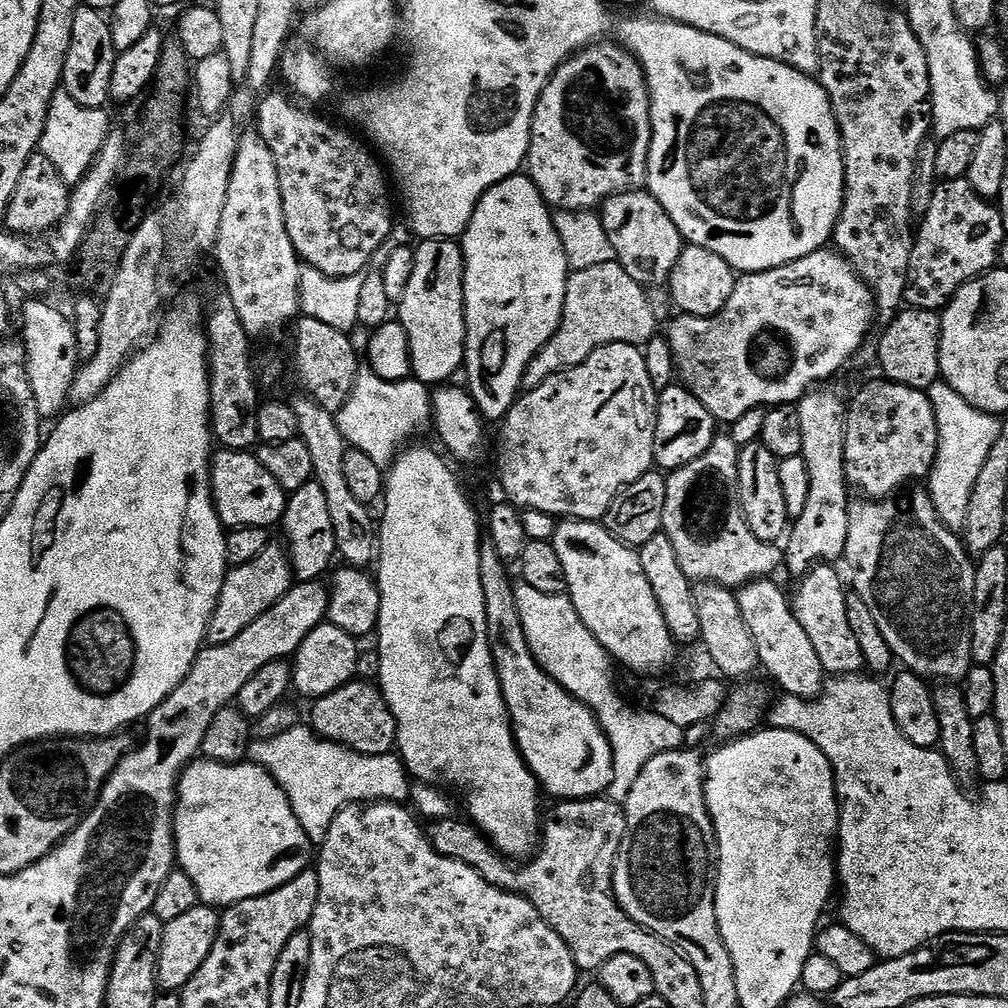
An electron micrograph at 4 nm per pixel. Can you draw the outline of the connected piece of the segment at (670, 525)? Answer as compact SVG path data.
M717 434L702 458L694 458L694 462L675 469L667 477L662 530L670 542L674 542L674 554L678 554L678 566L682 566L682 574L686 574L686 578L696 584L721 584L724 588L739 590L751 580L771 577L772 571L776 567L779 569L782 564L781 549L776 544L767 544L754 538L750 526L746 526L738 494L740 450L741 445L736 444L730 434Z

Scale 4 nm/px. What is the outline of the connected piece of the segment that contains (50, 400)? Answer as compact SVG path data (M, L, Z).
M32 298L24 308L24 353L28 359L28 377L30 390L34 390L34 402L41 417L56 418L68 400L68 391L76 377L76 370L81 363L80 351L76 348L76 330L71 319L68 320L56 308L43 304L40 298Z

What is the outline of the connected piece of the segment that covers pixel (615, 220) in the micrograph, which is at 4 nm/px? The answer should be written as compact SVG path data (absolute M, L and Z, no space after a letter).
M647 190L623 192L605 200L598 209L598 215L602 226L606 226L606 234L610 234L610 242L614 246L616 255L615 263L623 266L626 274L630 274L630 278L634 278L634 282L645 286L667 285L672 273L676 270L678 258L686 247L686 241L684 235L678 230L678 226L674 226L670 214L666 214L666 210L662 210L658 198L654 198Z

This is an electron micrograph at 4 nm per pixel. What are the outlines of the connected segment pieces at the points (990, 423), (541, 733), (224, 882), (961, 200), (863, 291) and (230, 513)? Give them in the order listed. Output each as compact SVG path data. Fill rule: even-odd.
M937 382L927 388L930 406L934 406L934 418L938 430L936 461L932 463L932 473L926 477L926 488L934 502L936 519L957 534L963 533L966 513L970 510L970 490L978 482L978 474L998 434L1002 434L1001 417L978 410L958 394L949 384Z
M491 542L480 545L480 577L482 578L482 598L486 598L486 630L492 651L492 661L502 686L504 701L508 707L508 717L512 719L512 726L516 734L516 744L520 748L526 766L534 774L534 778L545 793L557 796L557 801L591 800L600 798L607 793L614 778L614 762L612 761L612 747L596 720L584 703L574 698L534 658L530 646L526 642L526 630L522 626L522 614L518 614L518 598L516 584L508 573L509 565L498 554L498 550Z
M203 758L193 760L176 785L174 827L179 871L190 874L194 886L198 886L200 902L217 910L278 890L278 886L305 871L314 856L314 845L306 830L302 830L302 822L298 822L282 786L264 768L251 762L219 764Z
M966 178L937 183L932 189L930 206L919 217L914 232L904 304L940 312L966 282L997 267L1004 243L1002 214L995 203L980 196Z
M821 250L810 254L806 258L798 258L786 266L778 266L774 270L749 272L741 275L734 286L734 294L730 294L730 302L726 302L726 306L718 315L677 315L667 325L669 328L666 329L666 335L670 342L670 350L674 354L674 366L676 367L679 383L692 392L694 398L698 398L698 402L702 402L702 406L706 406L706 410L710 410L710 414L717 422L724 426L730 426L735 420L742 418L742 414L746 414L746 410L777 404L796 404L807 392L811 392L814 386L820 386L831 381L828 379L863 346L864 339L867 338L868 331L872 328L872 319L875 321L877 316L876 302L872 298L872 289L861 280L852 263L835 250Z
M220 450L212 458L212 501L216 513L225 529L258 526L271 529L272 524L279 525L284 518L289 493L278 486L266 466L251 451L230 452Z

